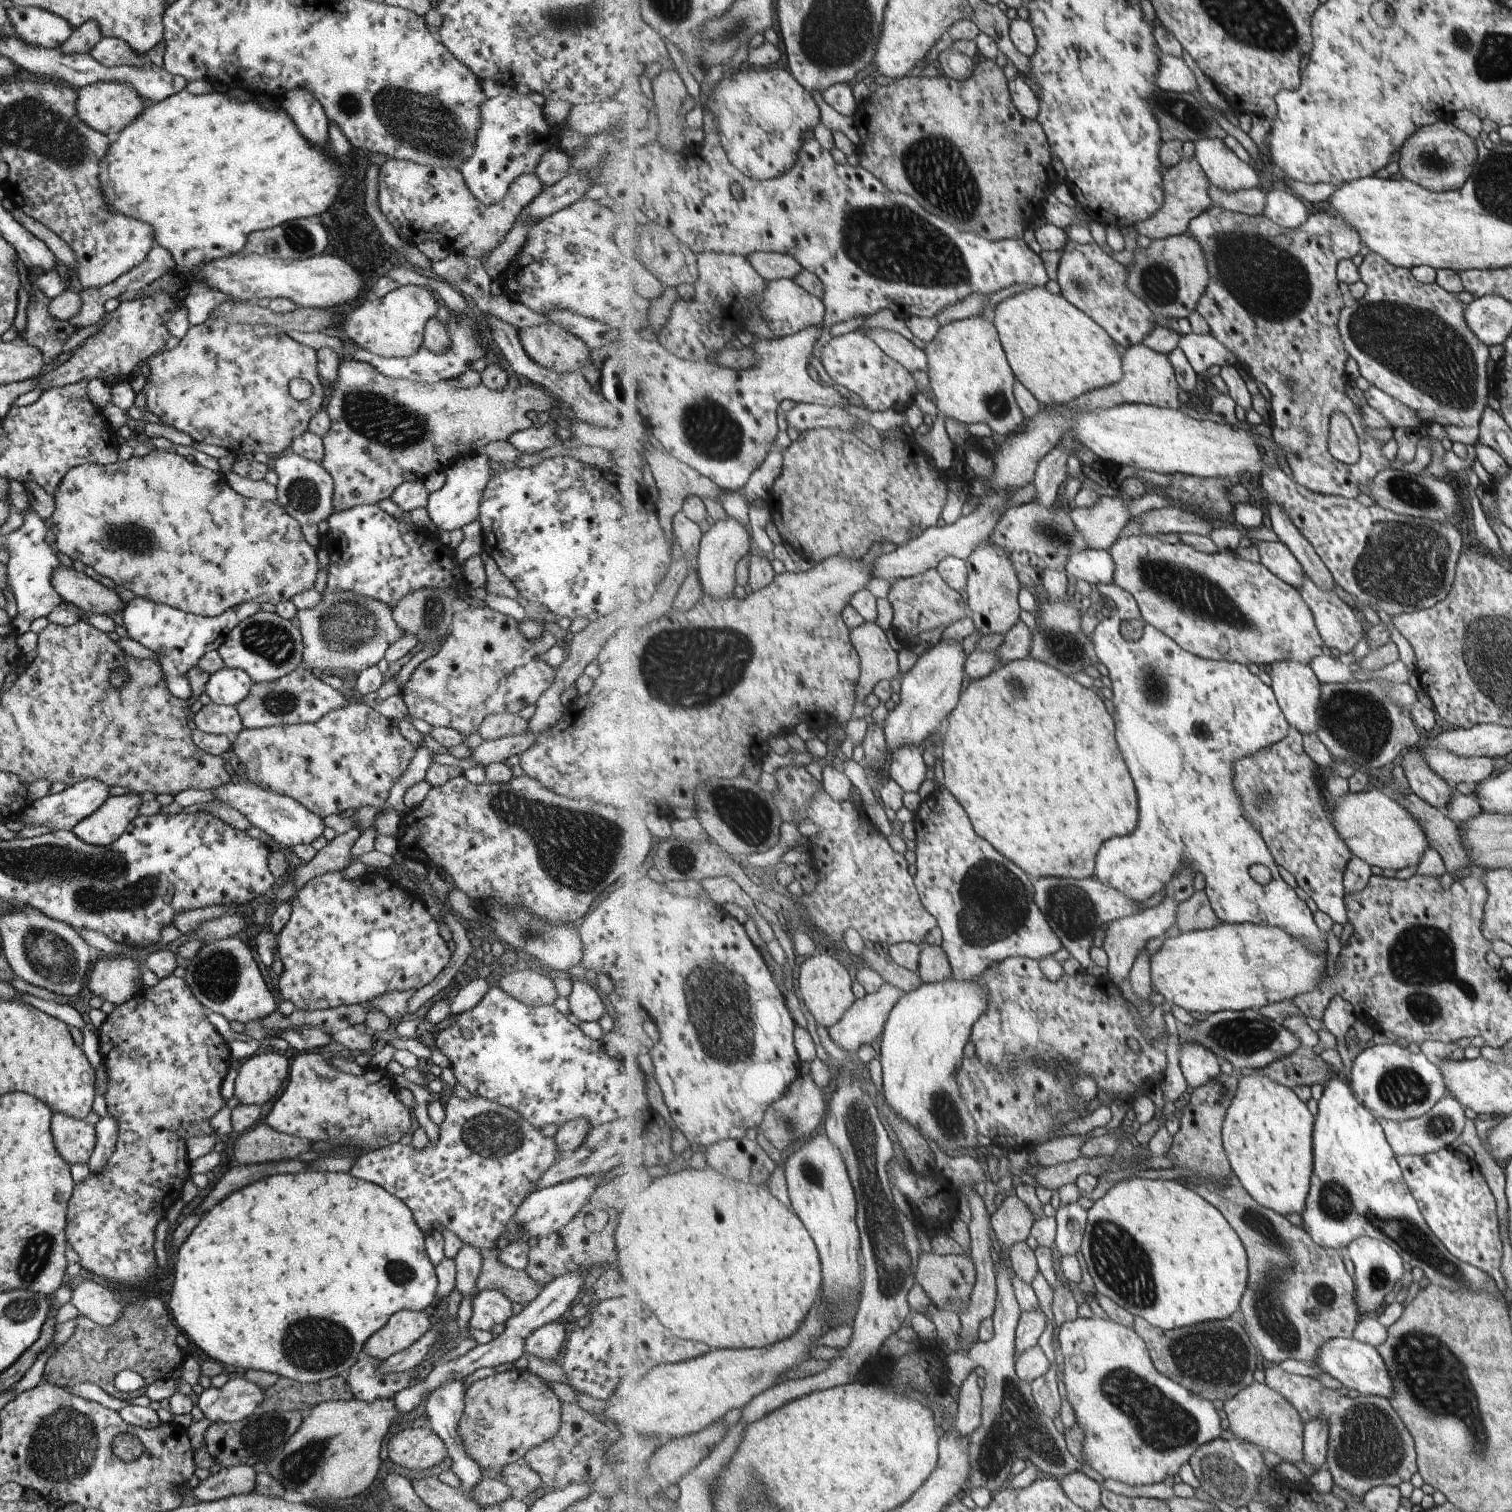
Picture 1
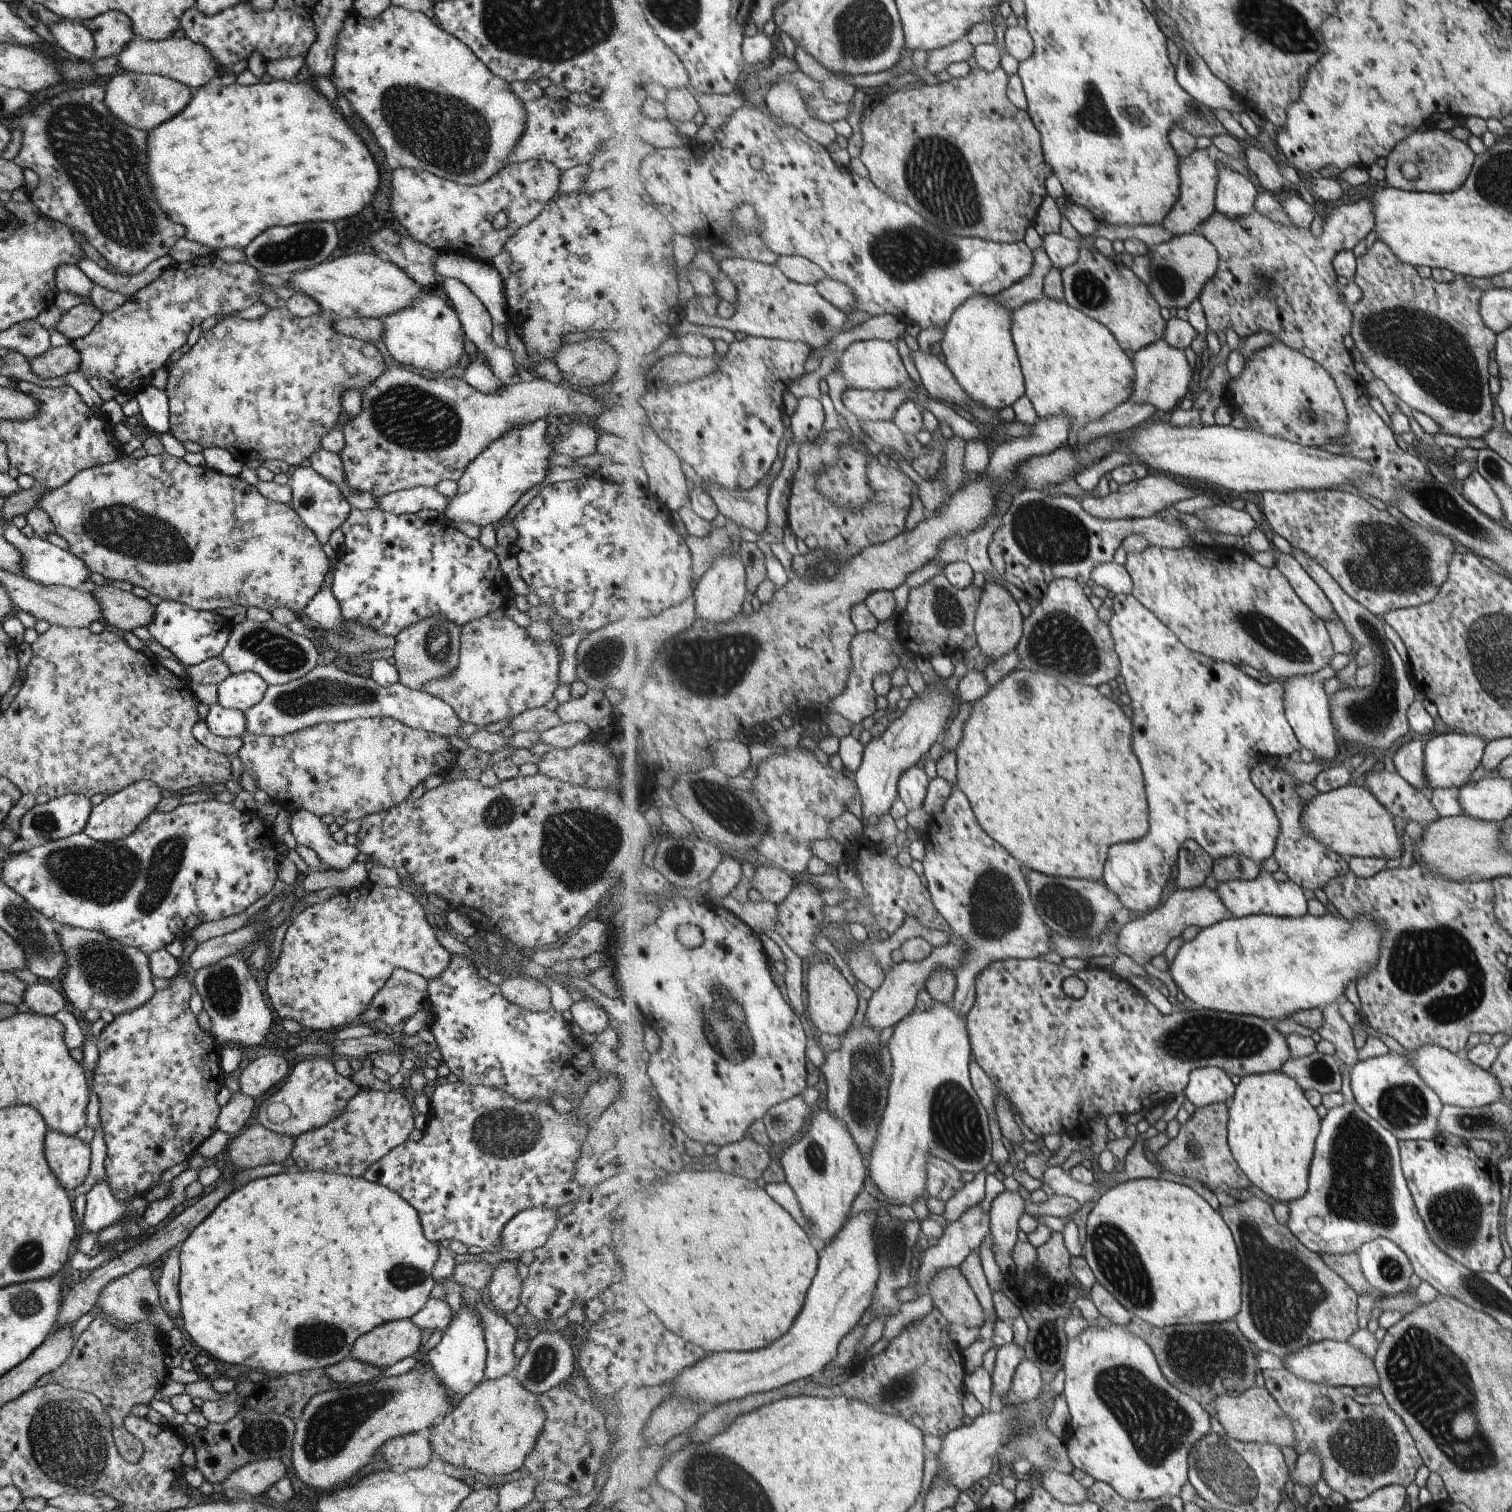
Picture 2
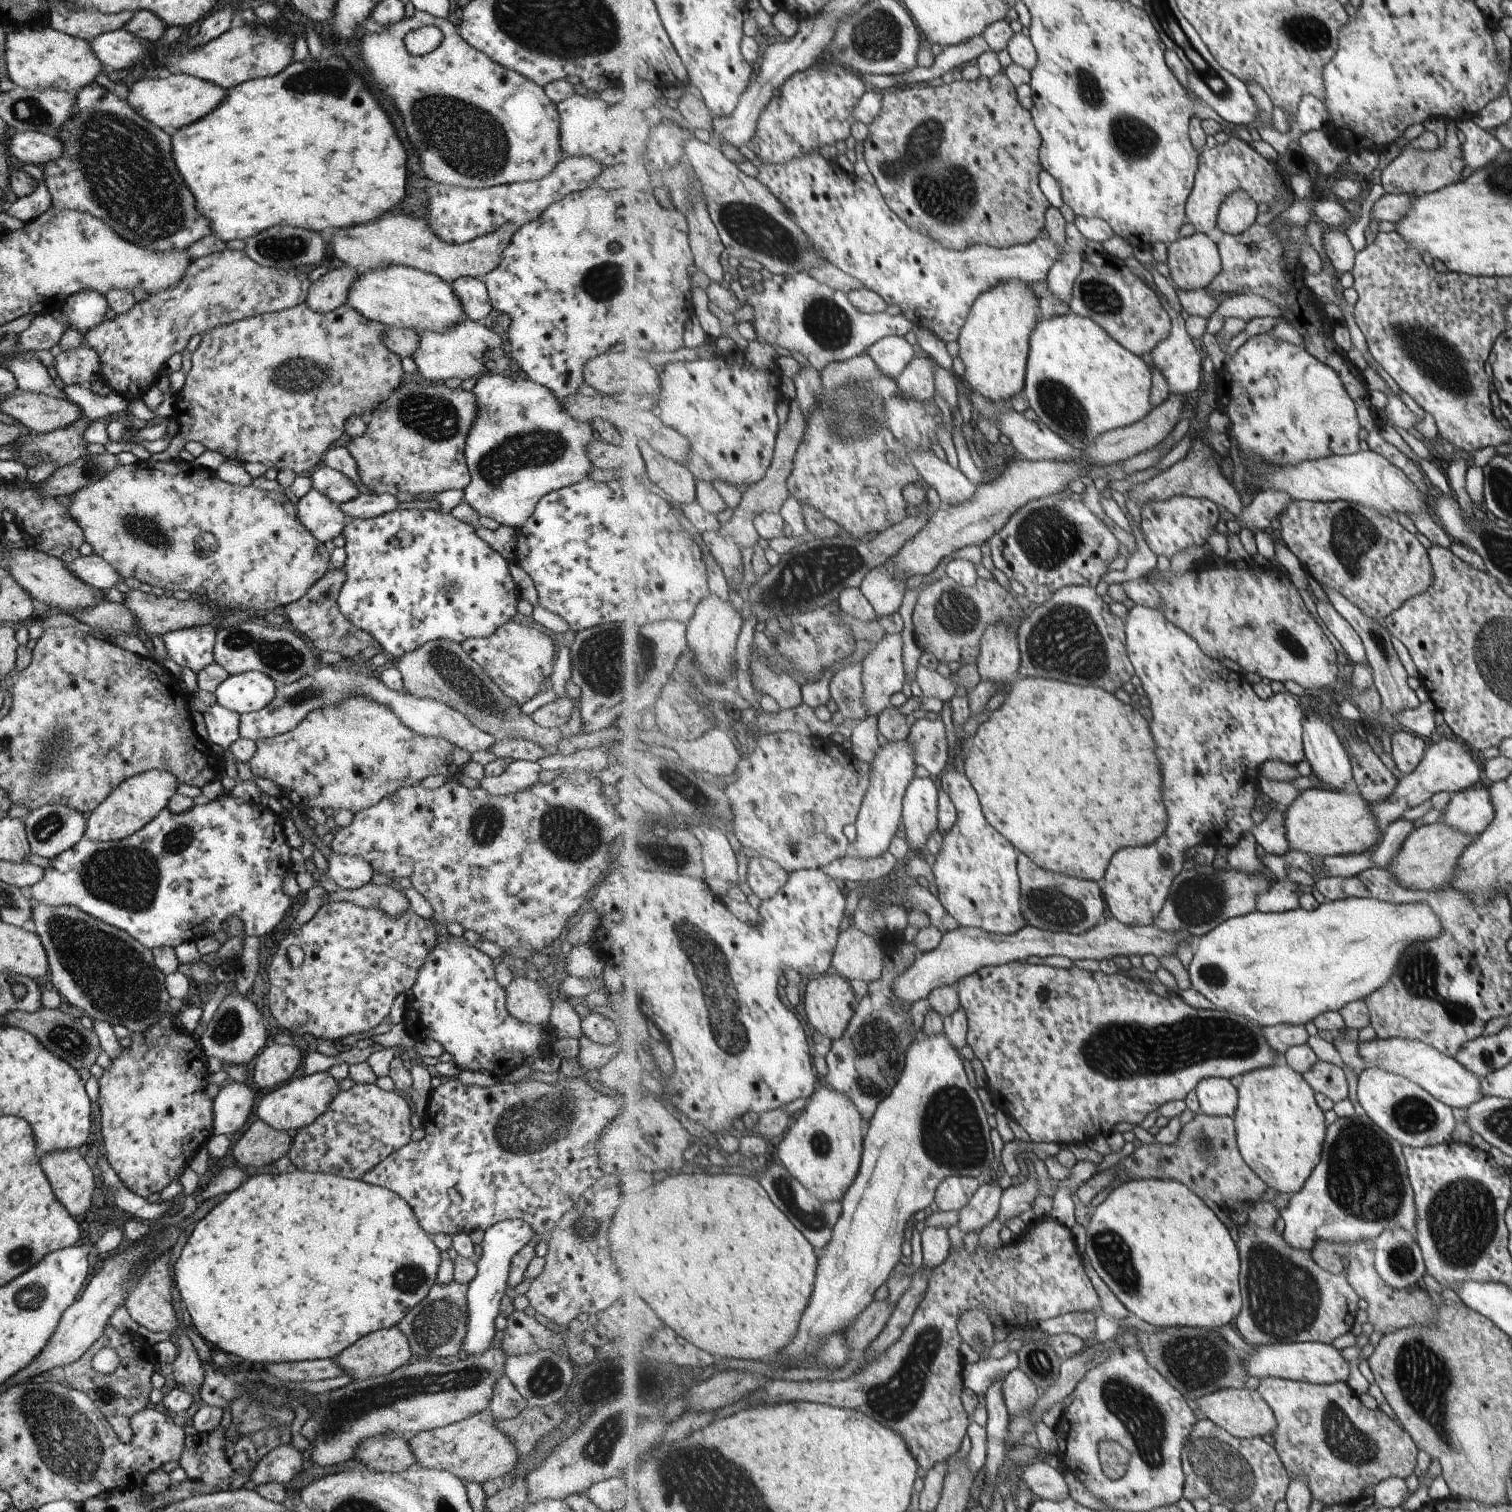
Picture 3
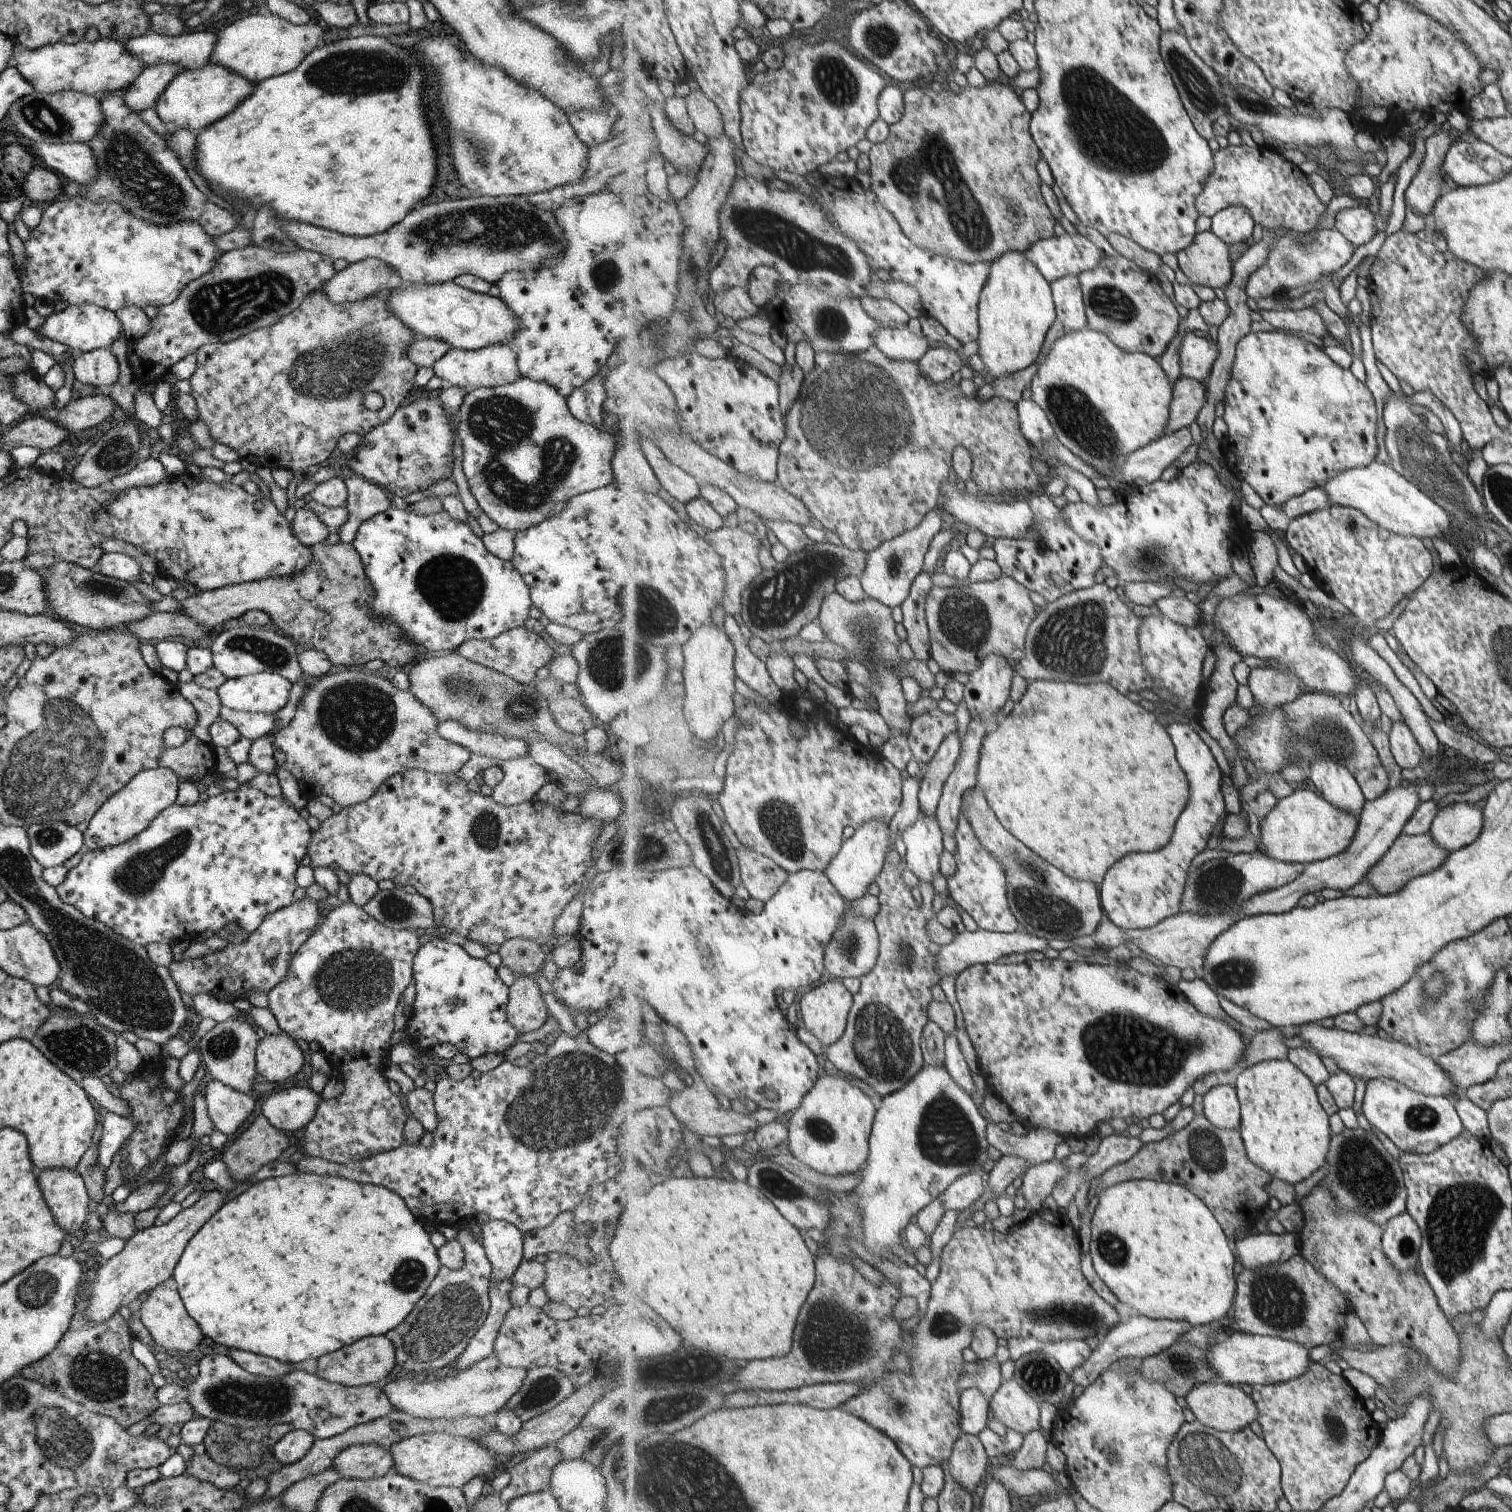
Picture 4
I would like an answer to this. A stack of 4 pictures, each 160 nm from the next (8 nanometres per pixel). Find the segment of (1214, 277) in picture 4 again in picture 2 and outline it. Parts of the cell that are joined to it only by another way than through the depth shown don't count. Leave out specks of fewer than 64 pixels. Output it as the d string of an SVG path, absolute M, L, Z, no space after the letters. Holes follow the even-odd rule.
M1195 231L1177 235L1156 247L1151 256L1149 274L1152 293L1163 308L1185 308L1193 304L1204 286L1216 276L1220 268L1217 247L1203 234Z

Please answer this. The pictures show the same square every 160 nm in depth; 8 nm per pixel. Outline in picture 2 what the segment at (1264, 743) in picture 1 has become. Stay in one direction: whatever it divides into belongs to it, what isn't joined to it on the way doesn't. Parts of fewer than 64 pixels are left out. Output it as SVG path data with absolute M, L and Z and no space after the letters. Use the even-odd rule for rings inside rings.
M1118 594L1111 596L1110 602L1113 606L1113 616L1109 622L1110 629L1116 644L1116 651L1120 656L1120 672L1125 680L1127 690L1133 696L1133 708L1135 708L1135 750L1141 758L1143 770L1145 770L1145 786L1149 794L1150 808L1150 833L1141 840L1129 841L1113 845L1108 852L1108 861L1104 866L1103 882L1120 898L1122 906L1128 911L1131 920L1144 917L1147 913L1156 909L1163 902L1163 892L1166 887L1172 886L1175 878L1175 871L1178 864L1178 856L1183 844L1188 840L1194 840L1206 848L1211 856L1230 857L1233 855L1245 855L1252 858L1257 864L1261 864L1265 858L1273 856L1277 841L1280 837L1282 826L1281 821L1273 806L1273 803L1255 786L1252 781L1252 770L1255 770L1266 758L1278 758L1285 755L1298 756L1302 749L1300 740L1296 737L1292 723L1289 722L1286 714L1285 687L1284 682L1272 681L1268 685L1261 684L1258 679L1247 676L1241 672L1236 664L1220 661L1210 656L1191 650L1152 610L1149 610L1142 602L1139 602L1135 595ZM1262 869L1258 879L1218 883L1217 894L1235 917L1247 915L1275 915L1278 917L1304 917L1308 913L1308 900L1303 887L1295 881L1278 882L1271 873Z

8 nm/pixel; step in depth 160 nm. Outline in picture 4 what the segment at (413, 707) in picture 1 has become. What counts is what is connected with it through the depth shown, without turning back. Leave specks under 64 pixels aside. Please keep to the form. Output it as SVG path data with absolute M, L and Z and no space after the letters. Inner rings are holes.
M523 627L509 629L487 640L466 640L455 650L462 657L474 663L481 663L498 673L510 676L520 683L528 683L544 672L547 664L553 659L551 648L539 635Z

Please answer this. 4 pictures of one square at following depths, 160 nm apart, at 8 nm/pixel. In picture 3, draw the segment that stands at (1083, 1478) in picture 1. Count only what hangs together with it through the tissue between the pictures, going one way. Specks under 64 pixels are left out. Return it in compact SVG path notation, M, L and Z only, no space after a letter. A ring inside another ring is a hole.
M1042 1458L1035 1460L1020 1474L1027 1488L1041 1499L1052 1501L1062 1501L1071 1497L1071 1488L1064 1475L1060 1469L1055 1470L1053 1466L1045 1464Z

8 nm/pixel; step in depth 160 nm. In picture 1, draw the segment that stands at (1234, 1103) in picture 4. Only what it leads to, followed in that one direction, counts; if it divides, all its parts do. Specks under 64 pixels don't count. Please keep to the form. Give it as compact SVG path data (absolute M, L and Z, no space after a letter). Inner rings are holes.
M1186 1043L1181 1048L1180 1063L1191 1090L1213 1082L1222 1074L1218 1056L1195 1043Z

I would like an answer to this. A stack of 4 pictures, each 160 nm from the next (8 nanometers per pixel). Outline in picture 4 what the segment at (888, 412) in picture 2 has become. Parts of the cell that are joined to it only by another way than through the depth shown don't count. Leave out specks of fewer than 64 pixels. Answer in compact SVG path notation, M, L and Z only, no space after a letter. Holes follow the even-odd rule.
M947 346L932 348L920 361L922 375L934 383L951 379L955 372L963 368L966 360Z

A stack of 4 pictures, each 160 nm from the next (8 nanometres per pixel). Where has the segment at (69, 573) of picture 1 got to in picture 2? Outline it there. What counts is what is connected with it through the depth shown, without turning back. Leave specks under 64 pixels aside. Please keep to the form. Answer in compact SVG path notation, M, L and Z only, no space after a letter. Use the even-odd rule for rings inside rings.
M111 585L94 586L95 590L90 592L100 604L102 617L108 625L115 626L119 632L132 632L137 627L147 626L154 617L154 606L146 599L137 597L131 591L122 591Z

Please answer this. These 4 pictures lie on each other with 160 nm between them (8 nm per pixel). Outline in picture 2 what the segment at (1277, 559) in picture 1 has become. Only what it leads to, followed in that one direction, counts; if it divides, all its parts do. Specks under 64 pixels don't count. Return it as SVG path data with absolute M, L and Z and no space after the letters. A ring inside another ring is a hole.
M1279 554L1275 565L1285 573L1297 594L1319 618L1324 621L1333 621L1338 618L1338 613L1329 597L1295 557Z

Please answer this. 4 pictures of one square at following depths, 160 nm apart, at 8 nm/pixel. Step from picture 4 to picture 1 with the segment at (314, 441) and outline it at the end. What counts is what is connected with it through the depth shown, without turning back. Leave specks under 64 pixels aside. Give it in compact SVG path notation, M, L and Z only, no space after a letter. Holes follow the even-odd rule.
M208 317L204 322L198 325L190 325L185 336L183 336L175 348L172 350L164 349L160 353L157 353L146 360L151 368L151 378L143 387L135 389L135 391L137 393L137 400L144 402L145 410L155 414L161 423L172 426L175 430L188 434L195 442L222 446L225 450L238 458L246 454L251 456L251 454L263 452L263 454L266 454L267 457L272 459L289 449L291 441L308 430L308 422L310 421L310 418L323 408L325 395L323 395L322 388L324 386L320 382L317 361L315 349L307 347L302 343L297 343L275 326L262 323L247 325L241 323L227 323L226 321L213 320L213 318ZM293 378L305 378L305 380L311 384L313 392L306 400L297 401L289 395L287 384L289 384Z

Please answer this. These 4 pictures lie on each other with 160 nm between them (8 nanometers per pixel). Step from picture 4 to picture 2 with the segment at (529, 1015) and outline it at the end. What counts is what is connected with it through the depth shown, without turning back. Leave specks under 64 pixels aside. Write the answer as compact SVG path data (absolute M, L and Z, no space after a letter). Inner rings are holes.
M505 975L498 987L507 1002L526 1011L538 1013L551 1008L548 986L532 978Z

